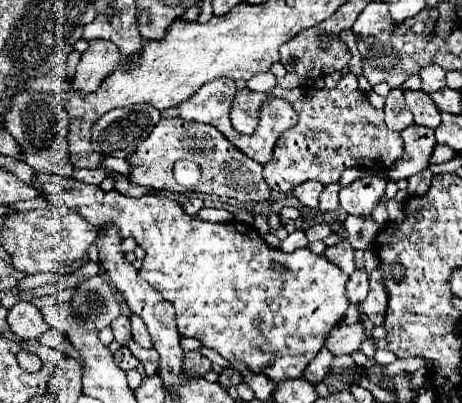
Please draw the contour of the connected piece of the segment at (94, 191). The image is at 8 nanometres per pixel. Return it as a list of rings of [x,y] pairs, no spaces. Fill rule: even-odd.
[[[35,173],[35,181],[39,183],[41,187],[41,195],[45,199],[49,199],[51,205],[55,207],[69,207],[71,211],[79,213],[83,219],[87,219],[91,225],[95,227],[105,227],[109,223],[115,223],[121,231],[123,237],[133,237],[137,241],[139,247],[145,249],[145,259],[143,259],[143,267],[139,269],[139,277],[143,277],[147,283],[151,283],[153,289],[157,289],[173,307],[175,307],[175,313],[177,313],[177,327],[179,327],[179,333],[183,337],[193,337],[197,341],[201,341],[205,347],[209,349],[215,349],[221,357],[229,359],[229,361],[243,361],[253,373],[265,373],[271,381],[279,383],[279,381],[285,381],[285,379],[293,379],[293,377],[303,377],[303,369],[307,367],[307,363],[319,353],[319,349],[323,347],[323,341],[329,333],[329,329],[333,329],[333,325],[339,325],[345,317],[345,311],[347,307],[351,305],[347,295],[345,295],[345,285],[349,281],[349,277],[339,269],[335,267],[333,263],[329,263],[325,257],[319,257],[315,253],[311,253],[309,249],[297,249],[293,253],[283,253],[279,249],[273,249],[269,247],[263,237],[255,231],[253,225],[247,225],[247,223],[239,223],[239,221],[231,221],[231,223],[209,223],[209,221],[201,221],[197,217],[191,217],[183,211],[181,203],[169,199],[169,197],[163,197],[163,195],[143,195],[143,197],[127,197],[127,195],[121,195],[119,191],[109,191],[109,193],[103,193],[99,185],[87,185],[87,183],[81,183],[77,179],[67,179],[67,177],[59,177],[59,175],[51,175],[51,173]],[[279,263],[285,267],[285,273],[277,273],[273,269],[273,265]]]

